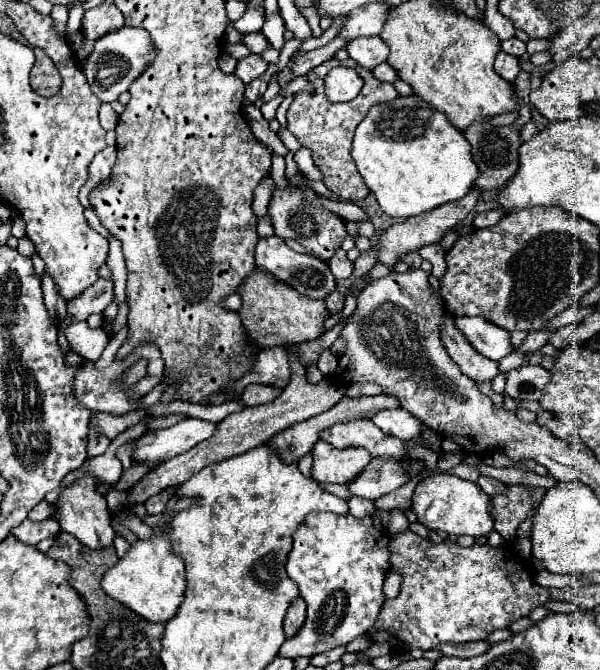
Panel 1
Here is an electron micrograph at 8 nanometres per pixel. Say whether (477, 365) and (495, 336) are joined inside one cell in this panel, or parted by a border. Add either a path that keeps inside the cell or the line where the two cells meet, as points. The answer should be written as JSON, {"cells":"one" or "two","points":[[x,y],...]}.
{"cells":"two","points":[[453,317],[455,330],[458,330],[459,334],[462,334],[463,338],[466,338],[467,342],[470,342],[470,345],[480,355],[498,362]]}

